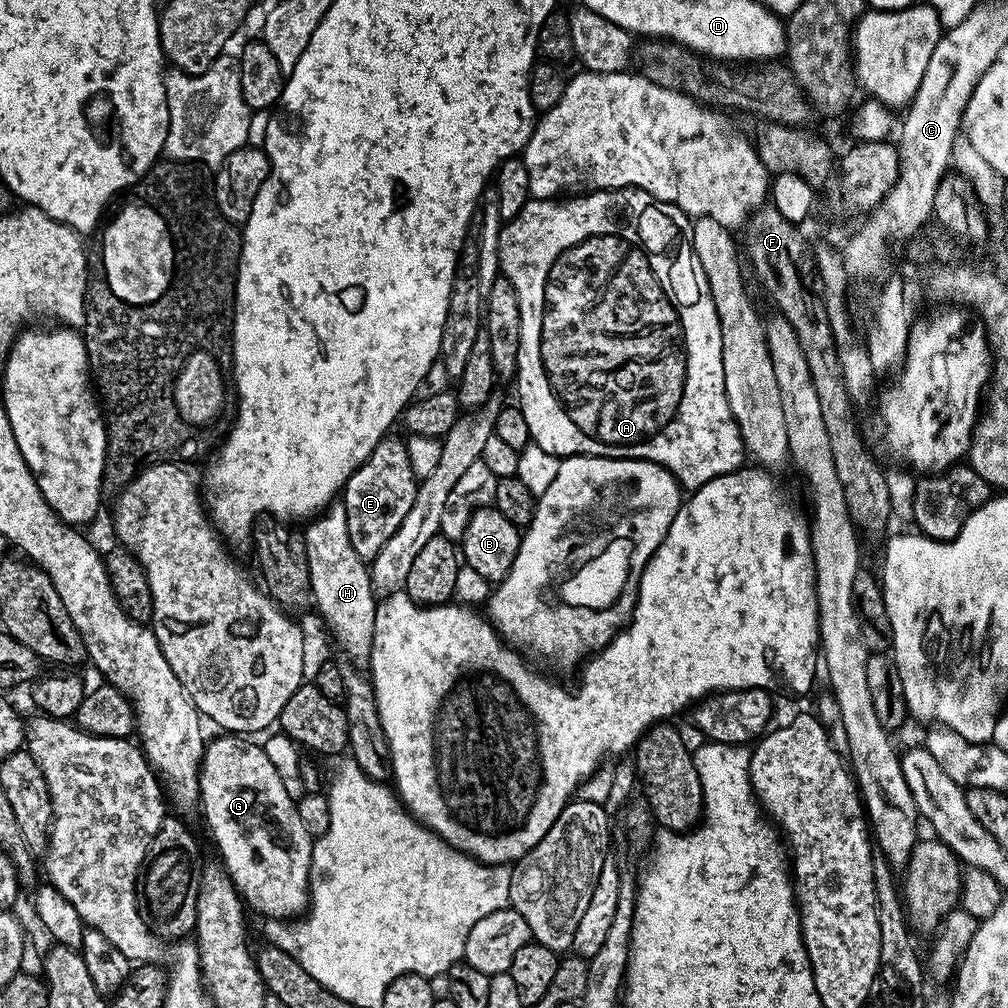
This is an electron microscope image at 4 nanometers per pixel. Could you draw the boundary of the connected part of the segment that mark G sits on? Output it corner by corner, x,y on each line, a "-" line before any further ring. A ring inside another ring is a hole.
220,734
213,744
211,741
205,747
204,757
200,760
199,807
204,808
204,820
216,839
219,859
243,903
251,911
253,908
261,912
264,918
287,921
299,917
310,903
308,871
314,837
299,817
297,801
286,794
286,786
282,786
282,778
278,778
278,770
274,770
270,758
266,758
263,747
248,740
251,739
236,734

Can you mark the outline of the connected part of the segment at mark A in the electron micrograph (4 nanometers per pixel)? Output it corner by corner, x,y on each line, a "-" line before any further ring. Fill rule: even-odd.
641,188
592,190
571,198
551,200
529,199
528,205
500,230
500,272
514,286
520,317
522,338
518,346
518,362
514,385
520,395
518,406
530,426
532,440
542,450
557,458
569,456
605,456
615,460
649,460
667,468
681,489
695,490
727,472
737,471
745,463
744,439
724,393
722,370
722,332
710,286
702,275
692,248
693,221
677,204
662,202

